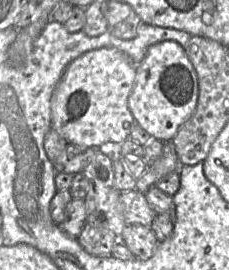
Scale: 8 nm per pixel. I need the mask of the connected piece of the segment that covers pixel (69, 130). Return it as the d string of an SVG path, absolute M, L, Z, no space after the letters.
M101 48L83 54L67 68L51 99L51 125L68 143L82 148L99 148L105 143L122 144L131 138L136 121L129 109L129 96L133 90L137 66L116 48Z

